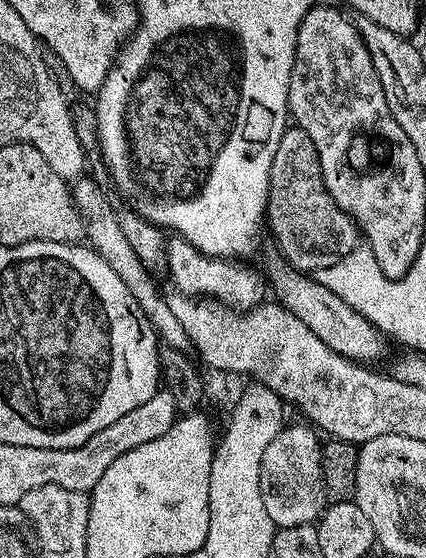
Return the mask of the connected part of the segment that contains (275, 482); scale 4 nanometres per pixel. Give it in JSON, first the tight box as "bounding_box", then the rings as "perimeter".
{"bounding_box":[261,424,325,529],"perimeter":[[[288,424],[277,435],[277,439],[273,439],[269,447],[265,447],[265,455],[261,455],[261,503],[265,503],[265,511],[269,514],[269,519],[273,519],[276,529],[315,525],[325,508],[323,441],[310,424],[302,424]]]}

